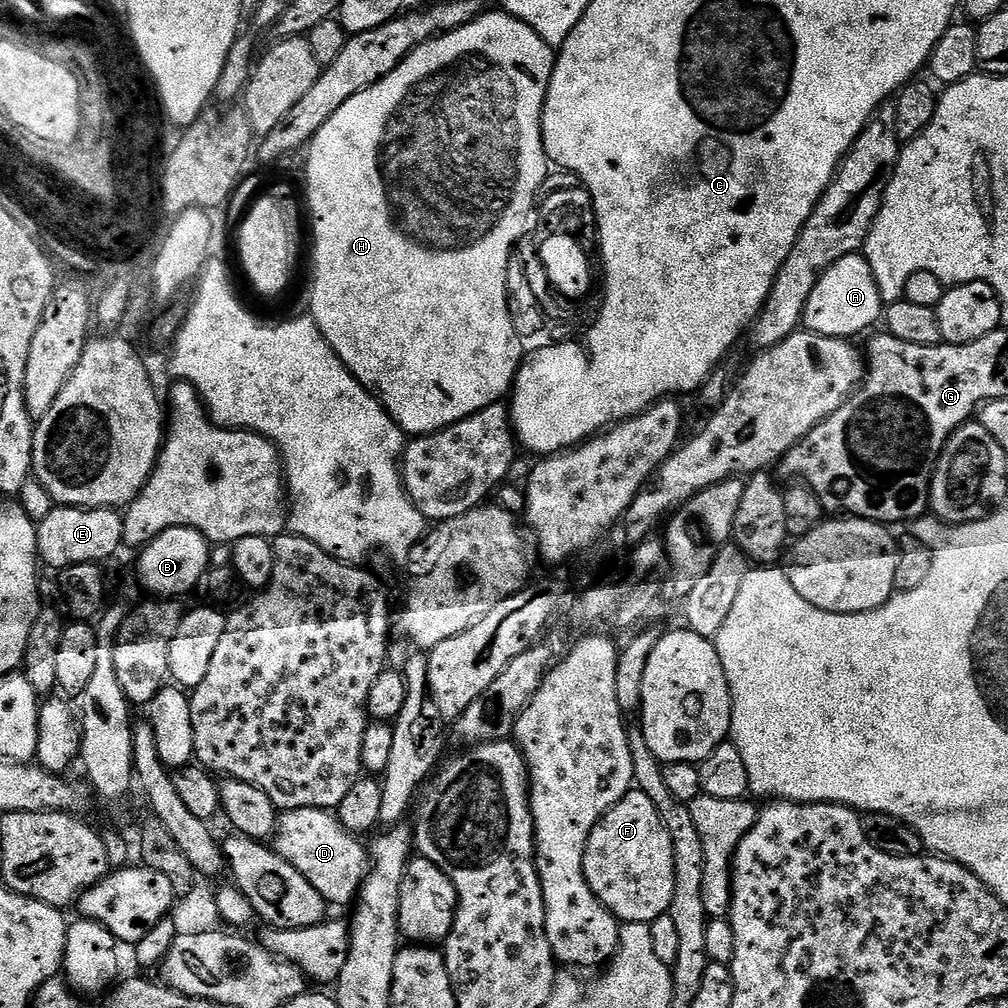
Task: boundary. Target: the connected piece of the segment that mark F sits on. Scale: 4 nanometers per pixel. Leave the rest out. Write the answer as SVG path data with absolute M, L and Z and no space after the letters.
M638 790L628 792L601 818L598 826L594 826L594 830L586 842L584 873L586 882L590 886L590 890L594 890L598 902L602 902L602 906L606 906L606 910L610 910L610 914L615 916L621 925L652 924L658 917L668 915L668 907L674 898L674 846L670 842L670 834L666 830L666 826L662 826L662 818L658 818L658 810L654 810L654 802L650 802L650 798L646 798L646 794L642 794Z

